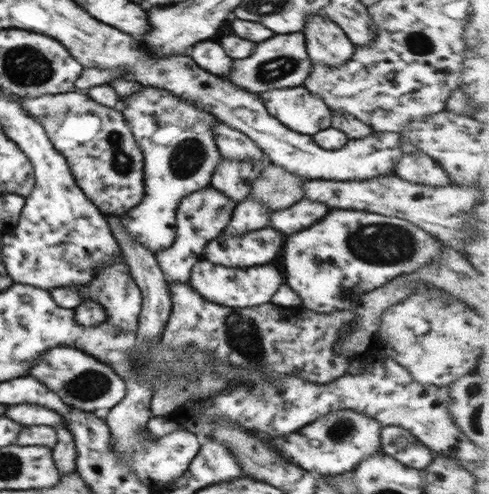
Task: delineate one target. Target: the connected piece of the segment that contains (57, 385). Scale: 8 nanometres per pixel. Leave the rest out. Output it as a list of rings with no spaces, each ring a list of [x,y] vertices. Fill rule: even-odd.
[[[62,345],[47,350],[39,356],[38,364],[30,369],[30,374],[48,390],[56,392],[66,405],[90,413],[104,408],[112,409],[126,396],[124,379],[108,363],[76,347]]]

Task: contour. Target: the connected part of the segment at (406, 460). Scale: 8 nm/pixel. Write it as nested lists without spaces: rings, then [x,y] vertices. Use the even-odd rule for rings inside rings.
[[[381,427],[381,451],[410,468],[424,470],[434,458],[431,451],[407,428]]]

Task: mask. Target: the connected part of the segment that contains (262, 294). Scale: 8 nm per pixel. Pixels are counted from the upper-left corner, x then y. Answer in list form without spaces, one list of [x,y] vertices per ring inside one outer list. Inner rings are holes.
[[[205,258],[203,261],[194,264],[190,279],[187,281],[187,284],[192,286],[192,289],[200,297],[204,297],[206,301],[234,309],[244,309],[270,303],[283,283],[282,272],[274,266],[270,266],[270,264],[250,268],[228,268],[212,264]]]

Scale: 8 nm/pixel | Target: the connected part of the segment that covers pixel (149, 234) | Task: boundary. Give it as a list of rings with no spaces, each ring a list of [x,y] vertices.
[[[143,86],[142,90],[128,97],[127,105],[121,110],[124,118],[131,126],[132,134],[143,154],[143,177],[145,193],[140,204],[133,206],[126,214],[120,216],[124,230],[135,242],[145,246],[154,254],[170,248],[176,238],[176,211],[180,201],[189,194],[210,186],[211,178],[216,165],[222,160],[217,149],[213,128],[220,123],[219,120],[185,103],[179,96],[163,88]]]

